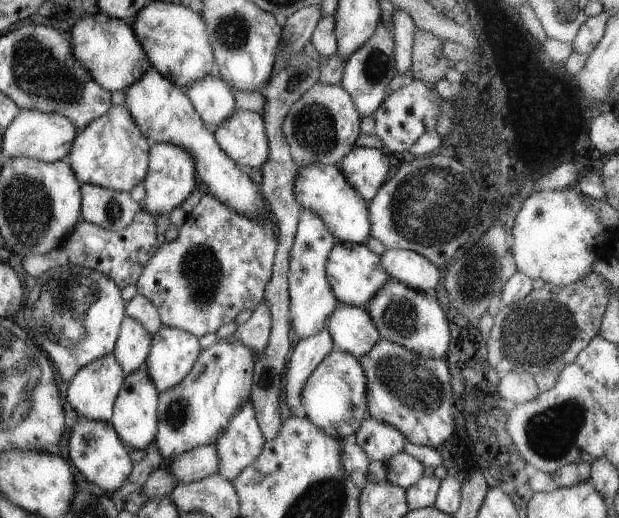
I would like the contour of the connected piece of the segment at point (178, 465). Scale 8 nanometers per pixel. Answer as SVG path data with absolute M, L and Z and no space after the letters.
M208 444L173 456L166 463L176 483L191 484L219 471L219 454L215 444Z

